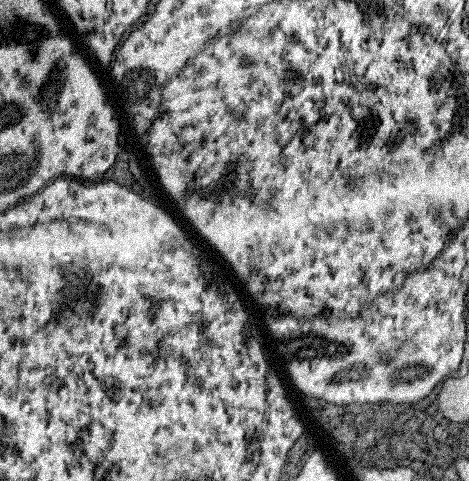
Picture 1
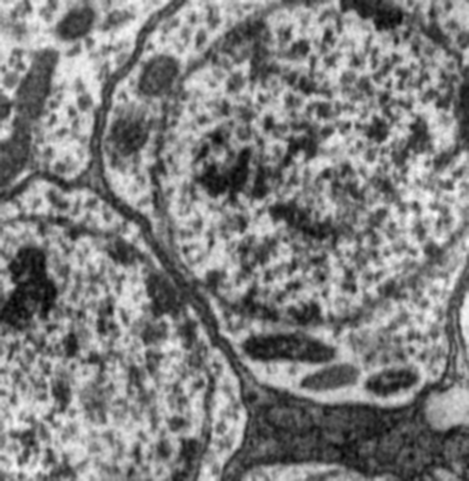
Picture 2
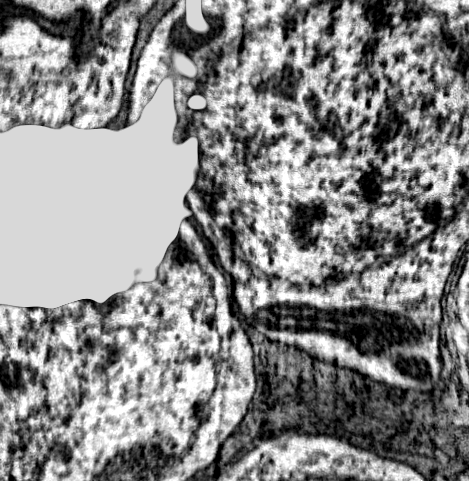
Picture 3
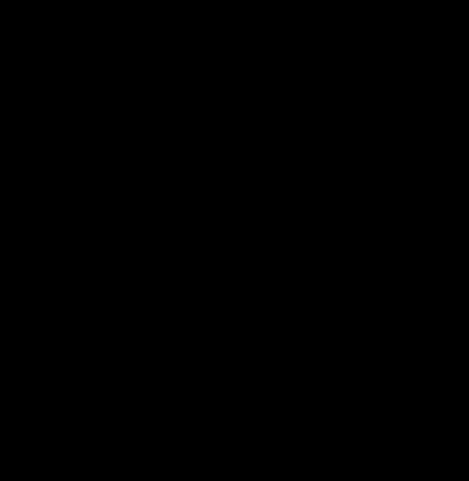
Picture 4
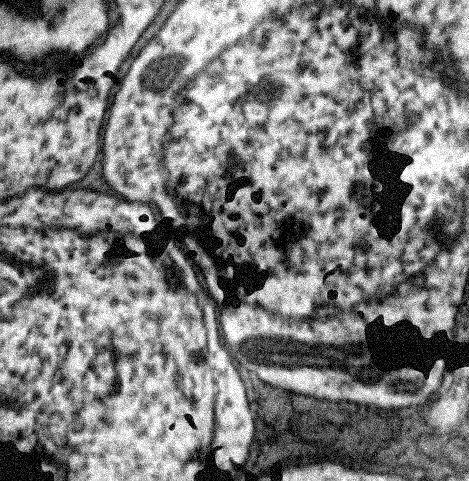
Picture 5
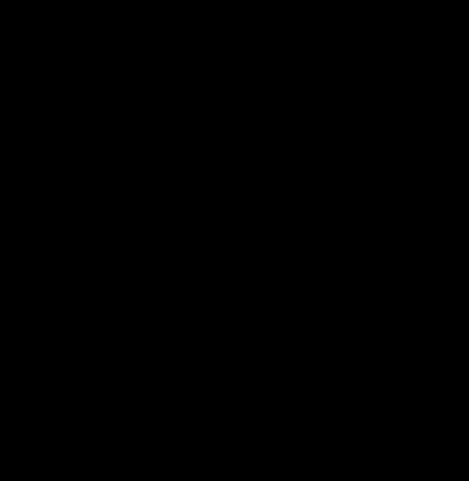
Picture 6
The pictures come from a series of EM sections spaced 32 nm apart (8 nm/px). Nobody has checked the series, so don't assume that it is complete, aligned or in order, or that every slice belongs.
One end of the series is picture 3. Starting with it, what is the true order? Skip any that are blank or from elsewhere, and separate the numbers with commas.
3, 5, 1, 2

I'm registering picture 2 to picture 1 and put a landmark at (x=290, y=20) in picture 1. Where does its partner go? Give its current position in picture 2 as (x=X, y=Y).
(x=300, y=27)

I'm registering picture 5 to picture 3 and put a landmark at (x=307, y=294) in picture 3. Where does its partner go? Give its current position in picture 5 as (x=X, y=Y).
(x=292, y=327)

